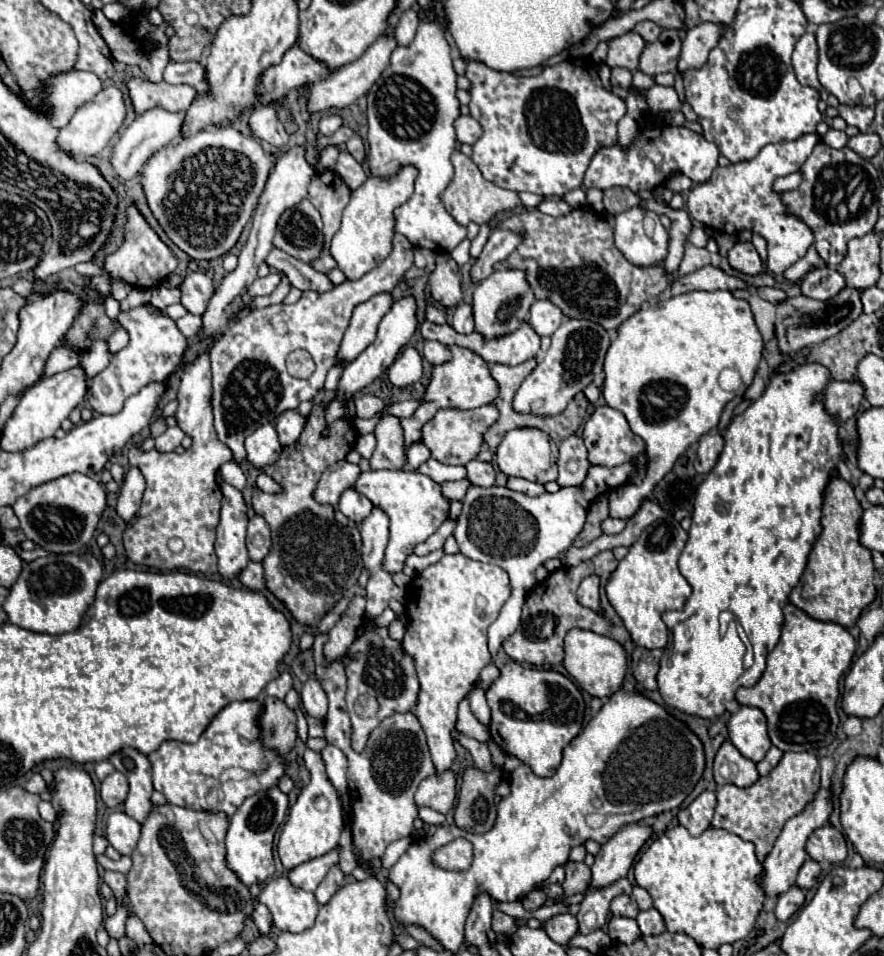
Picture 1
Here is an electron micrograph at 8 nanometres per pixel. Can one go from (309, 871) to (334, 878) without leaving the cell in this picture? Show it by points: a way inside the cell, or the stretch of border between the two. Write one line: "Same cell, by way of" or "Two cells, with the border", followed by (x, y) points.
Two cells, with the border (313, 891), (316, 891), (316, 888), (320, 885), (320, 882), (324, 880), (326, 874), (330, 871), (330, 868), (338, 864)

